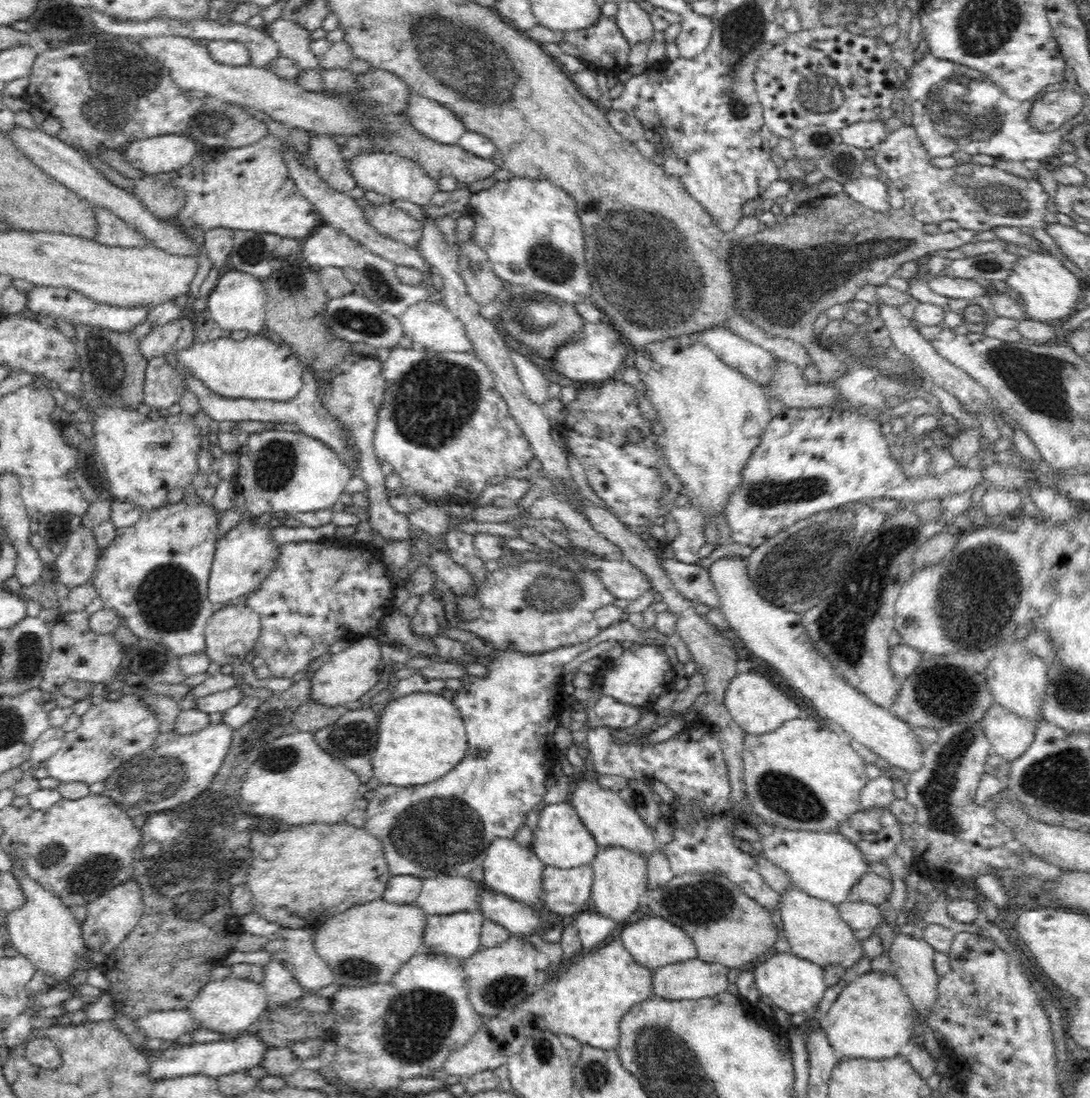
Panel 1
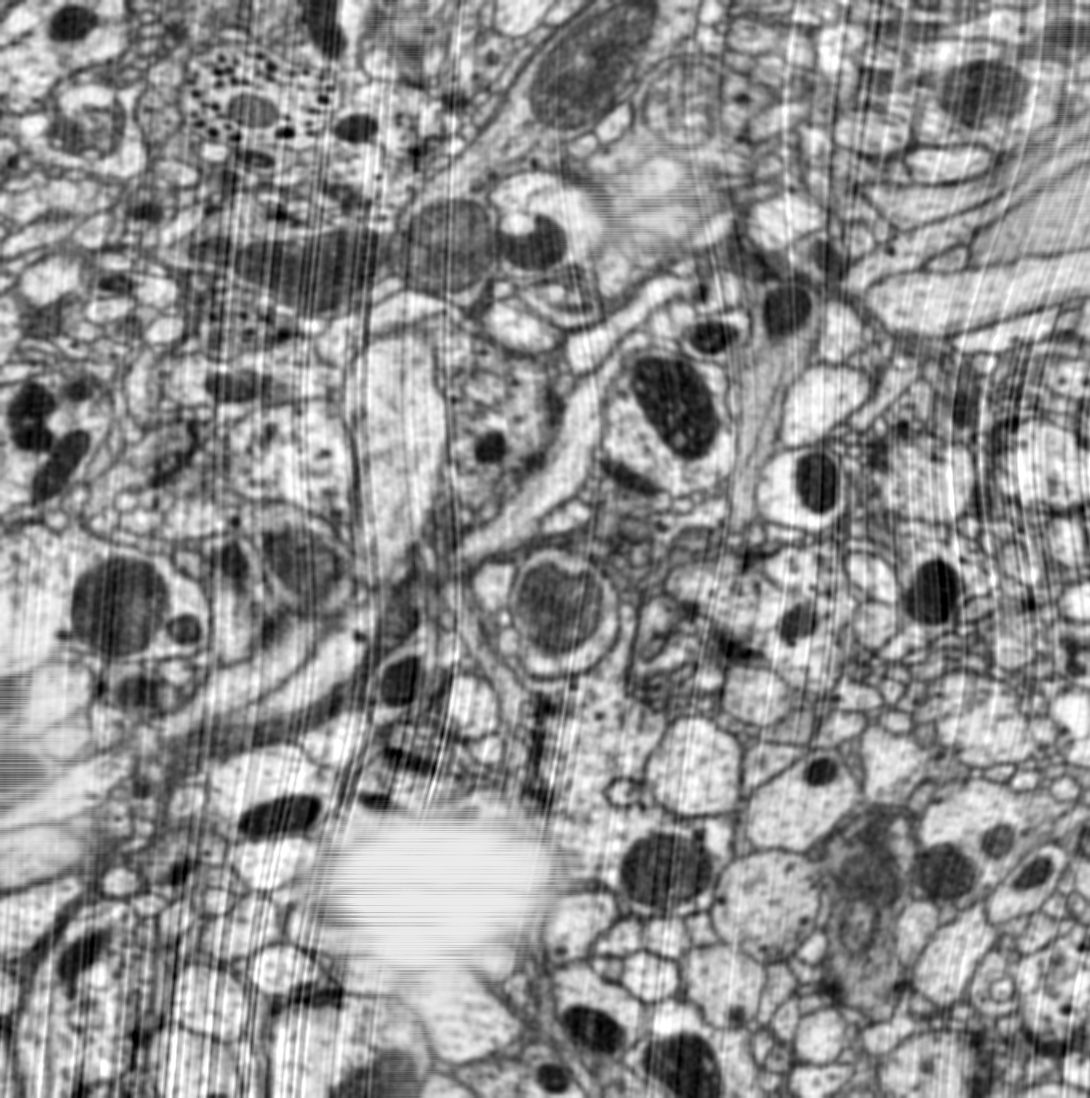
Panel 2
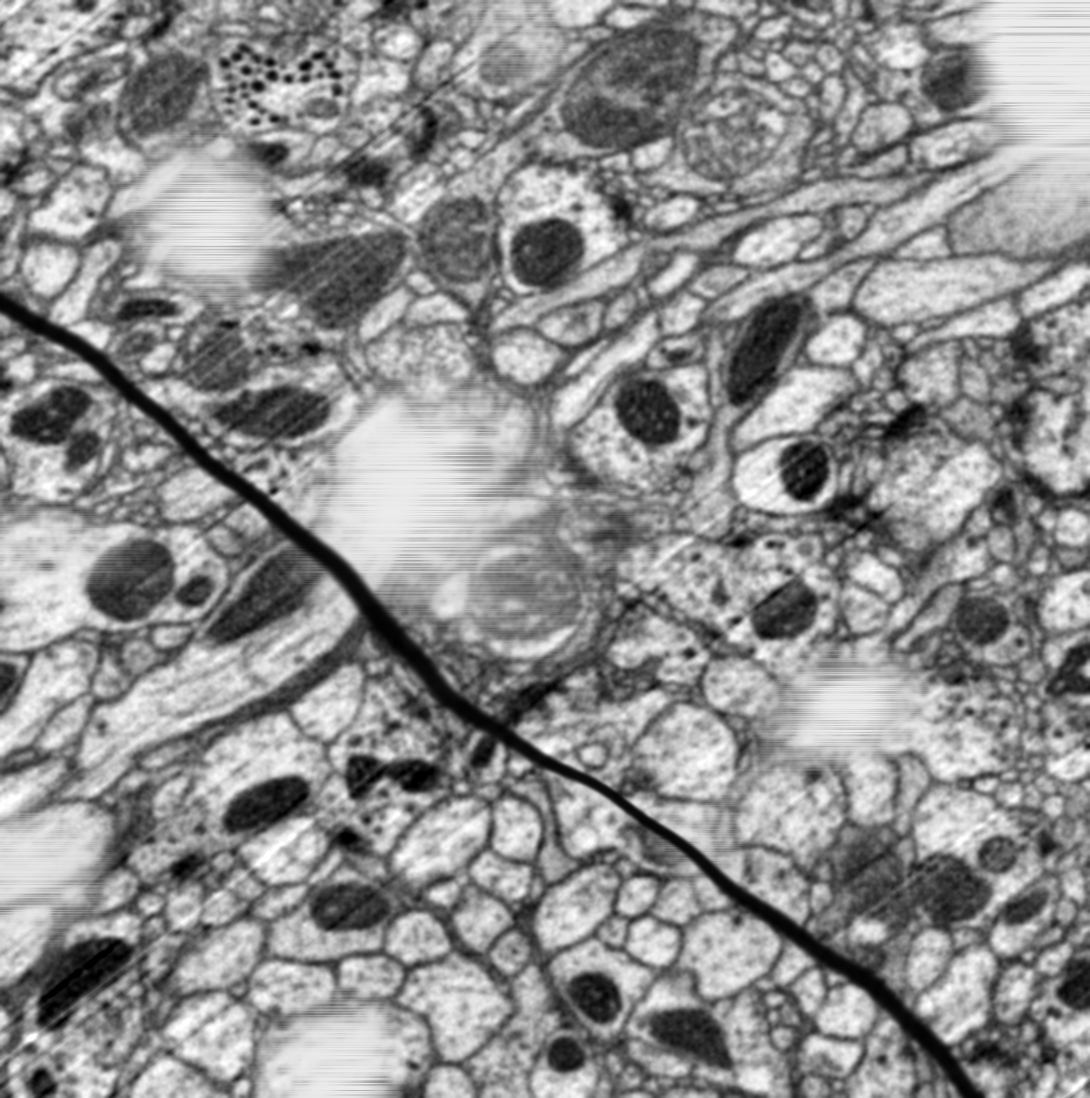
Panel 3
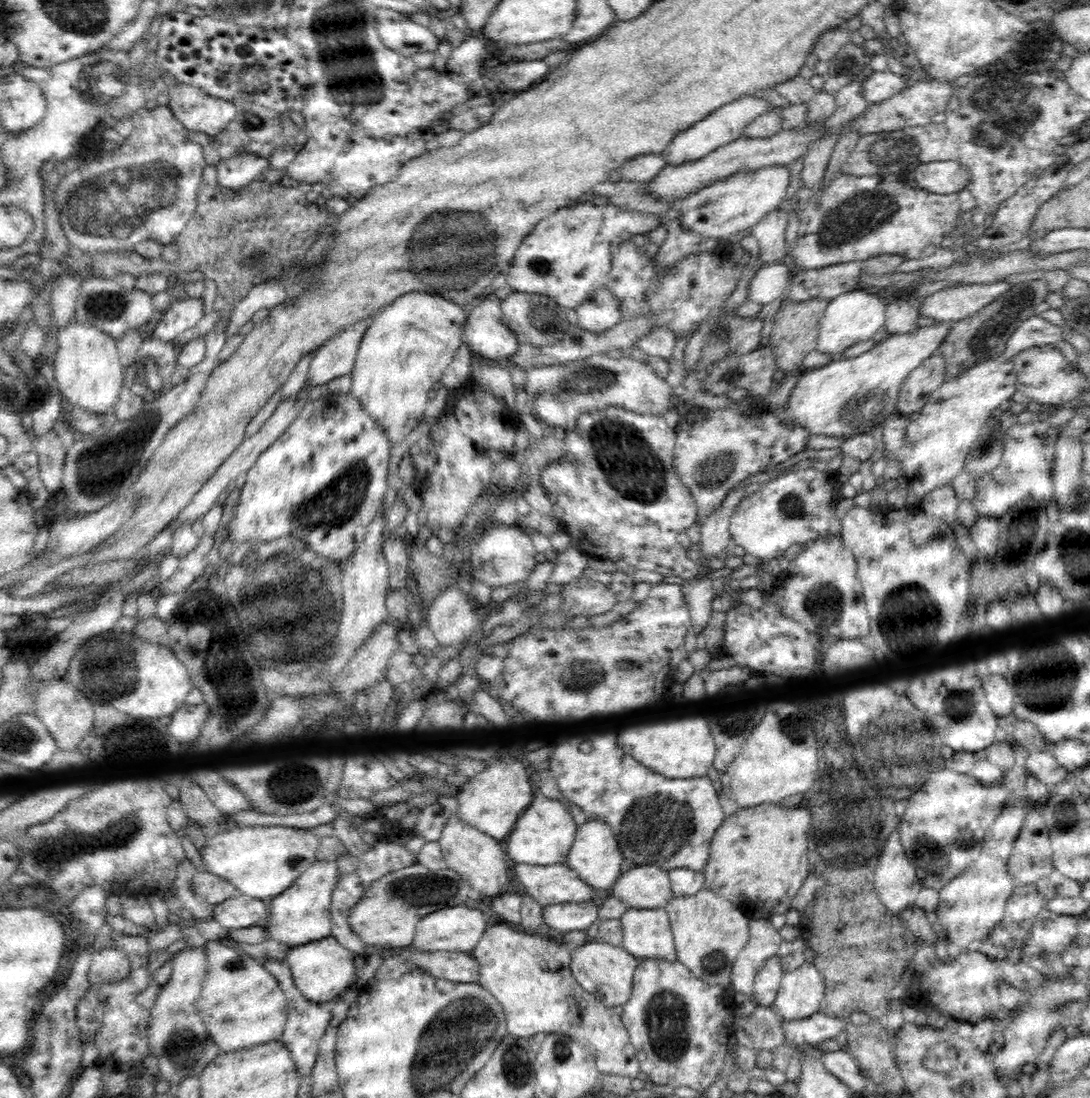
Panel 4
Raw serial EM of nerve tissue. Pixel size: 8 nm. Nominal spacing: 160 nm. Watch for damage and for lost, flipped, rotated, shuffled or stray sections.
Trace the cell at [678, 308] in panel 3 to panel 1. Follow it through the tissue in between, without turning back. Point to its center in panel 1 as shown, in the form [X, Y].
[431, 327]

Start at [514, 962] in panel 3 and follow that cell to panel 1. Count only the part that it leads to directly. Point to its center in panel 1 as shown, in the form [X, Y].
[591, 930]

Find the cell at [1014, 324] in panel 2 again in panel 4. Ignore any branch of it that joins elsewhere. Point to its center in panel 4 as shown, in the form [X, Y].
[953, 304]

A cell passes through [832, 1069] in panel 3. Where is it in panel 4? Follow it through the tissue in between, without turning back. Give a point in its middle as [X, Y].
[841, 1064]

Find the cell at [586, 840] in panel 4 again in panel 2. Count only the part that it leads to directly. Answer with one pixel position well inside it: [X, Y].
[577, 918]

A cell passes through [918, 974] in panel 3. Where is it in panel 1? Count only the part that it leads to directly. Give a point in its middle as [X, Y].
[110, 918]

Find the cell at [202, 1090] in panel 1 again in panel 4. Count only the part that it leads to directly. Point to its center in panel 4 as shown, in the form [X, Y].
[821, 1090]

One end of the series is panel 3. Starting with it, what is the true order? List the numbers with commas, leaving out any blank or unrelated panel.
3, 2, 1, 4

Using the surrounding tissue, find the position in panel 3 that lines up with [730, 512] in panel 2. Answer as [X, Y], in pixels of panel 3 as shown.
[701, 506]

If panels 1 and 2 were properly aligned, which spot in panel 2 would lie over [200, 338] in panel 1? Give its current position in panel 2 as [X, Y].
[878, 358]

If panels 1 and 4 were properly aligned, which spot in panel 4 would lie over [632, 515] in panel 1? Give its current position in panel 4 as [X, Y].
[450, 513]

